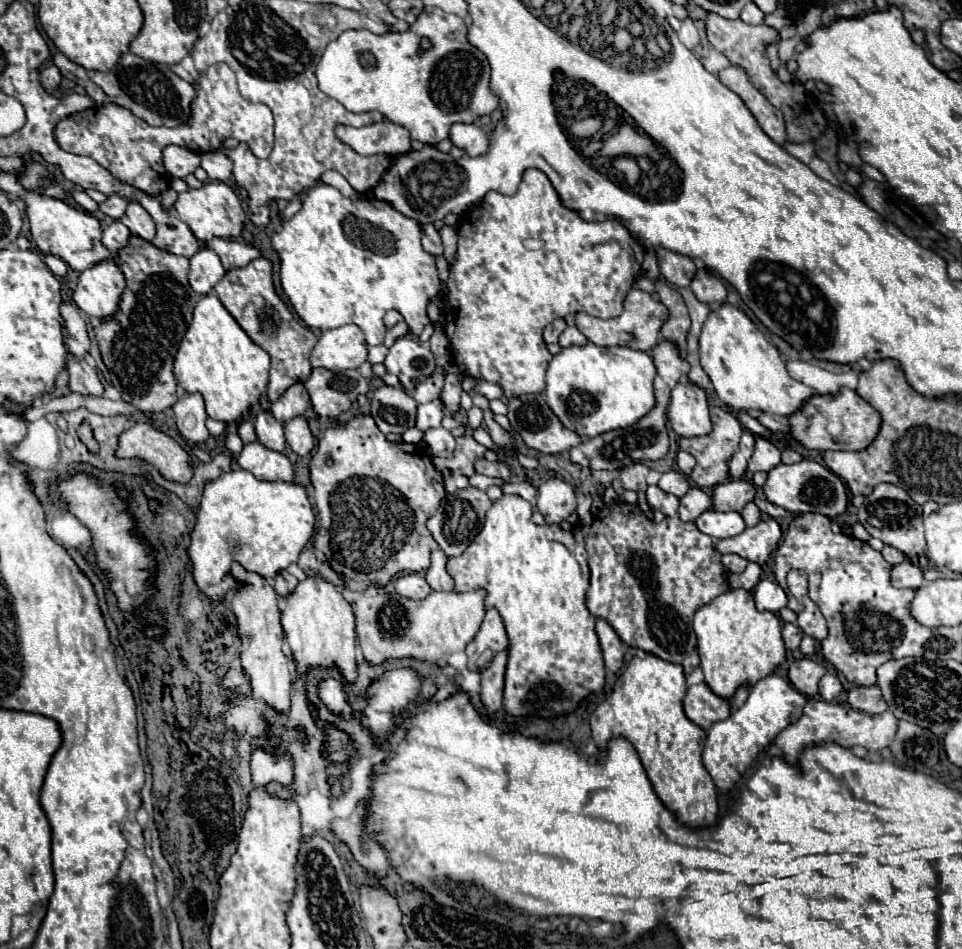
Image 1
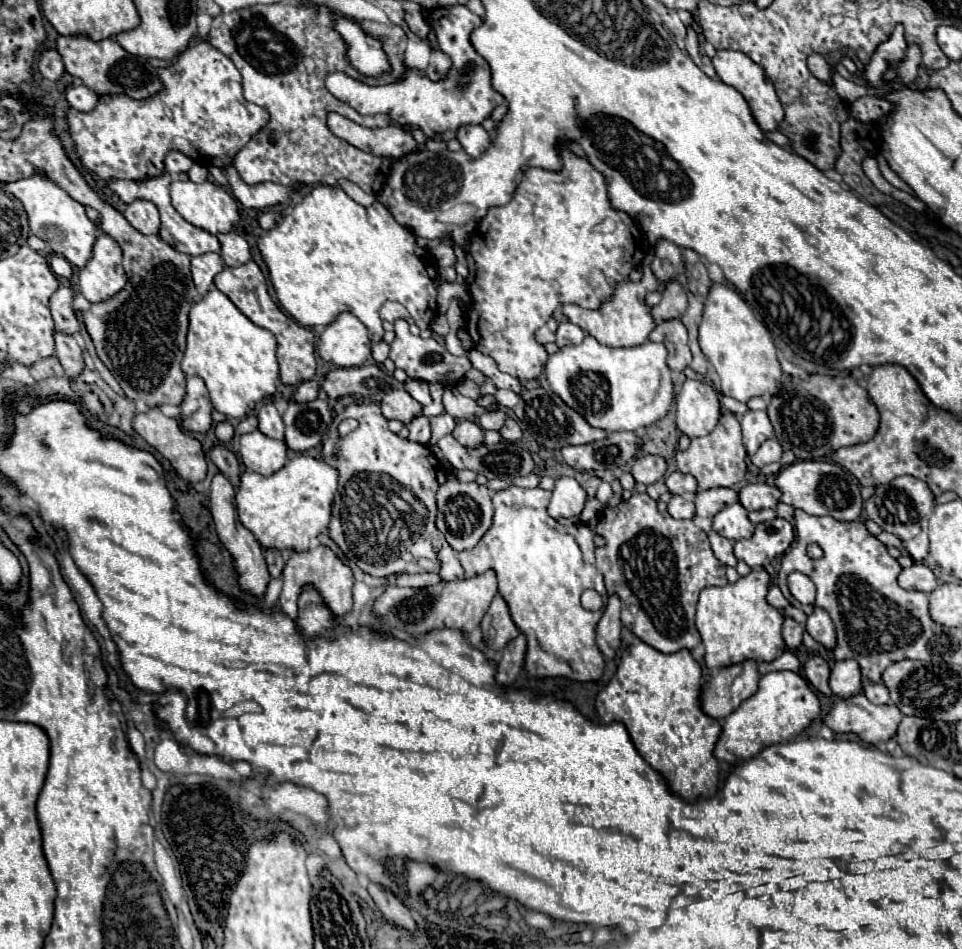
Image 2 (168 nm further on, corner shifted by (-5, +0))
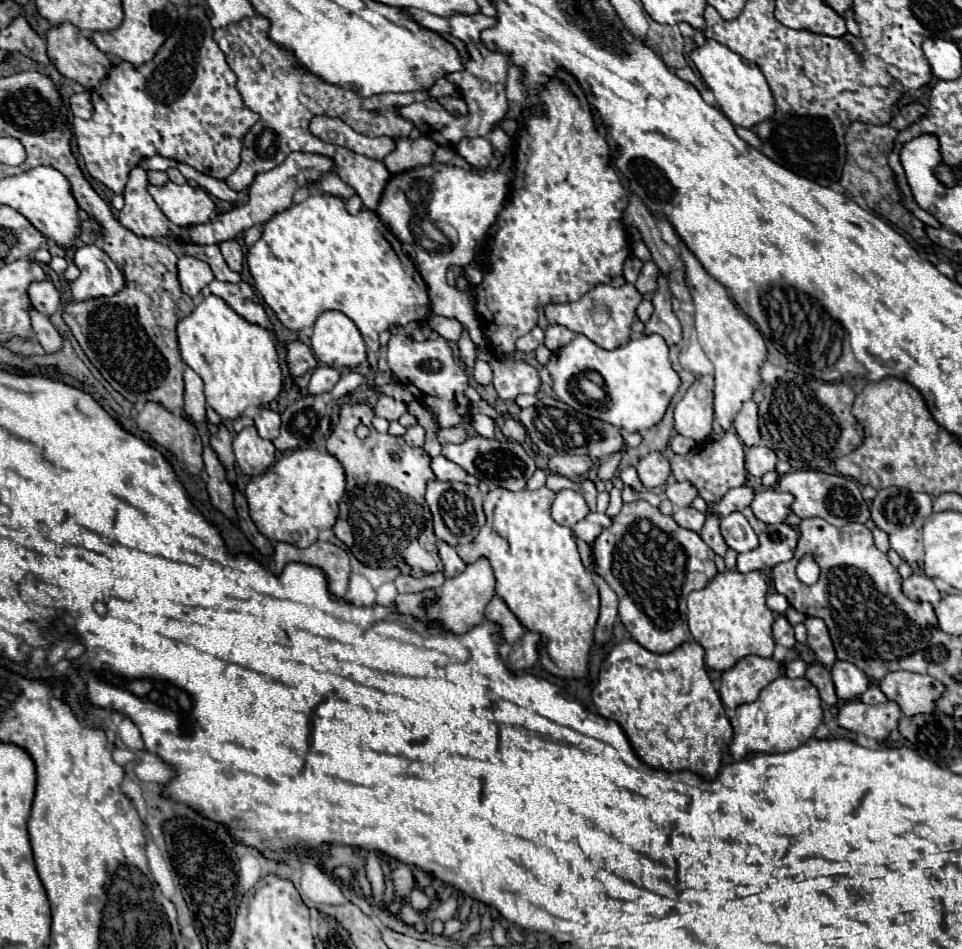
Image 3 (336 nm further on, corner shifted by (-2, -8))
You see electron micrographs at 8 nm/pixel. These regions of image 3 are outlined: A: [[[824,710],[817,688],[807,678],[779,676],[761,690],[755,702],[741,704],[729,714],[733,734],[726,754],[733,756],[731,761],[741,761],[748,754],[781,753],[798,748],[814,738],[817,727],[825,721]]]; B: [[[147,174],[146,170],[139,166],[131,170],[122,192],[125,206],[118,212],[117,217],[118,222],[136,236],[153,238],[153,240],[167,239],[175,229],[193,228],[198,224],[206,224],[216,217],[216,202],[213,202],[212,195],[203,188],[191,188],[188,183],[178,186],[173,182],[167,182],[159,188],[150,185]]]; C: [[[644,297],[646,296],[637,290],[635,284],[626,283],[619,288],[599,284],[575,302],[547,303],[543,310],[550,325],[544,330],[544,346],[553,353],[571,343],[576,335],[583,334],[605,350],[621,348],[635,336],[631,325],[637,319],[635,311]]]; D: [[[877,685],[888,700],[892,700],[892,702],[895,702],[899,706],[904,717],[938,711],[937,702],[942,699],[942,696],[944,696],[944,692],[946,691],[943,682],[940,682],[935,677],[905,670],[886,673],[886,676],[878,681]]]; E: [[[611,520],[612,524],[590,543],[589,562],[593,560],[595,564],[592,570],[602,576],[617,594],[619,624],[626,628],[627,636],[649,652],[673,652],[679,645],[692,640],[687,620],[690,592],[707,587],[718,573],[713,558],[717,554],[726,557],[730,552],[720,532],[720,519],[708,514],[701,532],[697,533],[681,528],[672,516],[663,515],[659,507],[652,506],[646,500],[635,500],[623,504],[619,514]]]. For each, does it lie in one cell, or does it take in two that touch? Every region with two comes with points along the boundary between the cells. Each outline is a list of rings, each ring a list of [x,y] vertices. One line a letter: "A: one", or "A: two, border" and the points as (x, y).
A: one
B: two, border (149, 184), (147, 187), (148, 193), (175, 228)
C: two, border (550, 324), (559, 323), (576, 334)
D: one
E: two, border (699, 533), (698, 535), (702, 541), (716, 554)

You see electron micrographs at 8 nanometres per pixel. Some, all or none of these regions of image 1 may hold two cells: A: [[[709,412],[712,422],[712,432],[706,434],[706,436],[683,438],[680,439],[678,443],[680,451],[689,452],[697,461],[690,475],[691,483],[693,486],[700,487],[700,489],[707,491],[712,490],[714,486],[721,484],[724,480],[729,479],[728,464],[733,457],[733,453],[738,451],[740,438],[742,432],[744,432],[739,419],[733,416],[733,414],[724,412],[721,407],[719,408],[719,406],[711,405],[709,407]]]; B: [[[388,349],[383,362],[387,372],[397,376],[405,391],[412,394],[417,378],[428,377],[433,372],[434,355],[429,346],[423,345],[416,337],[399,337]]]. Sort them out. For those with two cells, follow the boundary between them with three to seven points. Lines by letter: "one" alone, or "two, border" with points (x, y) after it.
A: one
B: one

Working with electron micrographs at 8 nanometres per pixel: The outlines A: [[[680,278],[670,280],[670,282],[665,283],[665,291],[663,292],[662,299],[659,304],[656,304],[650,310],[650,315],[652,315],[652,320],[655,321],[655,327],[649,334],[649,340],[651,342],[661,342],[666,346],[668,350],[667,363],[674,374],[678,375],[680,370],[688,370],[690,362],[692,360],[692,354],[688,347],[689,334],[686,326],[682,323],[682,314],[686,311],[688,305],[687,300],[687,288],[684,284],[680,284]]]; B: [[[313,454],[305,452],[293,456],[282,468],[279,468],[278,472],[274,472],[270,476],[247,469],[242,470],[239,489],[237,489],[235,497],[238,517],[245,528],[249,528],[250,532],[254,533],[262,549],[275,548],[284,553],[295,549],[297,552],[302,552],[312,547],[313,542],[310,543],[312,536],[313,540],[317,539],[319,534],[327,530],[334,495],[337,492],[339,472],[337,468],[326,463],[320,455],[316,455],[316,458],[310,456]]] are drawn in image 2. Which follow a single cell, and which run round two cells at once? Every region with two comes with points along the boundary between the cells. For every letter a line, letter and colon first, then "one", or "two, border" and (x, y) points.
A: two, border (680, 319), (677, 316), (672, 316), (669, 319), (659, 320), (655, 323)
B: one

